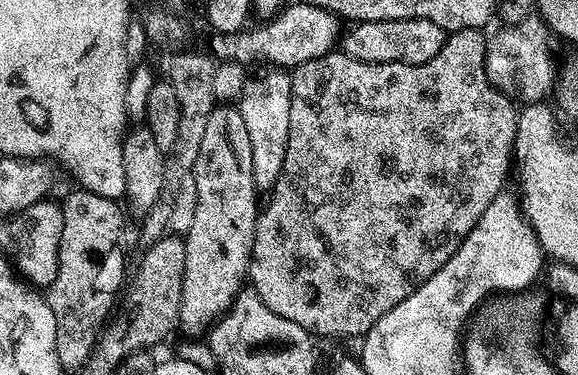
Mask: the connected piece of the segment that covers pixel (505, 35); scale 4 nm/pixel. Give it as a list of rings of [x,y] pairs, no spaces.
[[[536,17],[528,18],[514,26],[508,24],[500,27],[494,38],[488,39],[485,48],[485,71],[489,83],[502,94],[522,103],[532,104],[548,99],[554,93],[558,81],[559,66],[553,63],[553,54],[549,51],[550,31],[544,22]]]

